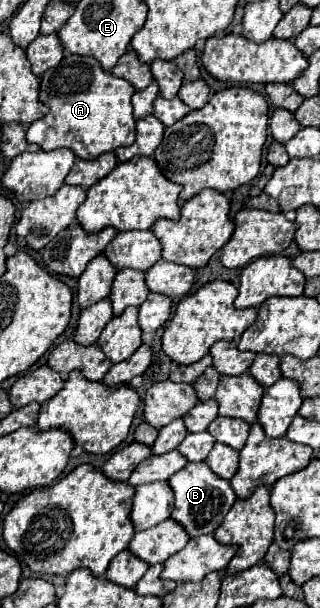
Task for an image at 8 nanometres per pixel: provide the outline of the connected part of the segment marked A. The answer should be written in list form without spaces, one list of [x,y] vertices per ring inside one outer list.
[[[68,54],[40,80],[40,102],[50,110],[44,118],[30,124],[26,142],[40,146],[44,152],[68,148],[82,160],[96,160],[104,152],[130,146],[136,138],[136,120],[130,102],[134,92],[126,80],[104,72],[96,58]]]

